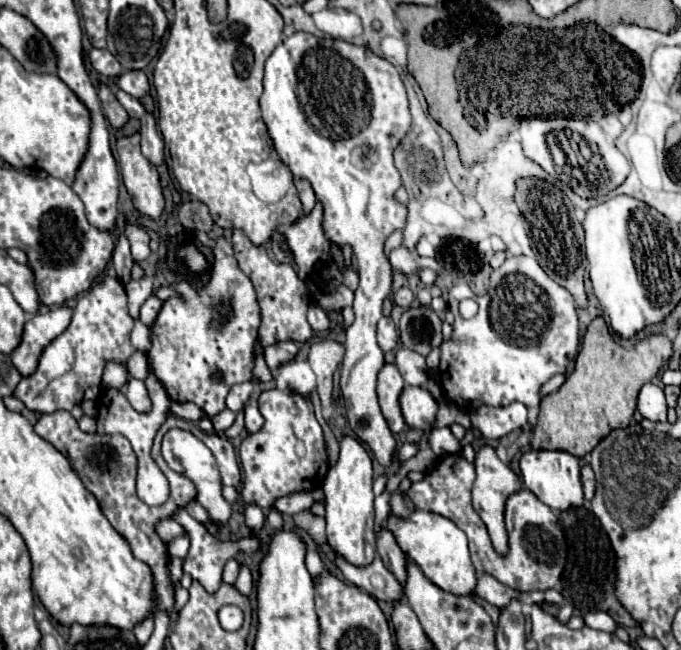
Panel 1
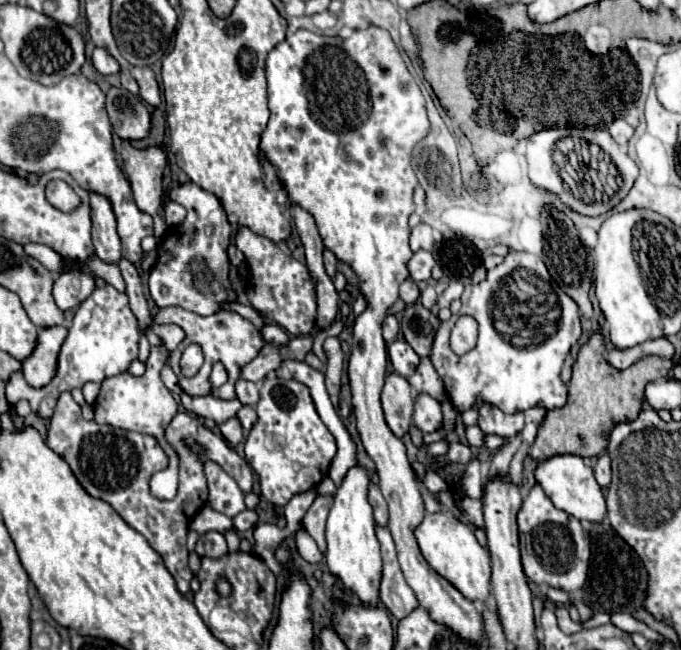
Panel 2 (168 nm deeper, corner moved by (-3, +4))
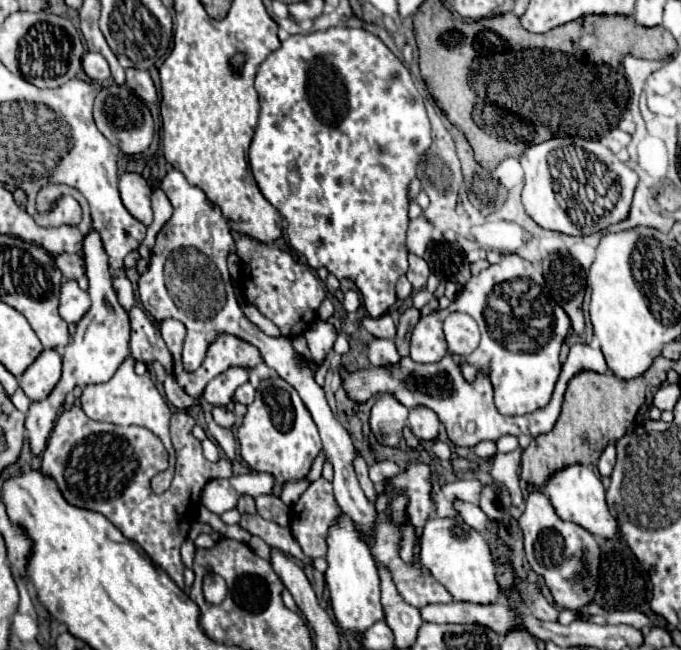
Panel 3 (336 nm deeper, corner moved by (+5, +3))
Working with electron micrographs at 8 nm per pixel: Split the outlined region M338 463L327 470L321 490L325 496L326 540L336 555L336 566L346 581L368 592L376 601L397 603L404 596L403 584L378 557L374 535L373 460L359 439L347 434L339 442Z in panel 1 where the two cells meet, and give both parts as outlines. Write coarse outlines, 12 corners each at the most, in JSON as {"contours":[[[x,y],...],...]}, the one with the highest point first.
{"contours":[[[339,442],[327,470],[326,540],[357,567],[377,557],[373,460]],[[337,555],[346,581],[376,601],[395,604],[403,584],[380,557],[364,567]]]}

